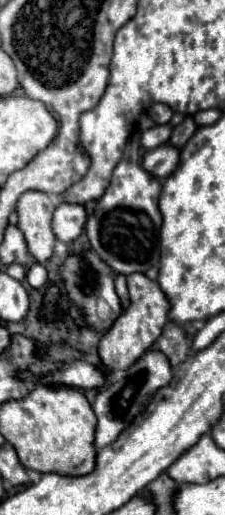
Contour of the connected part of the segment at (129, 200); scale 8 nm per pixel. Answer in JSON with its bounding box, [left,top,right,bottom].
[85,133,161,273]

